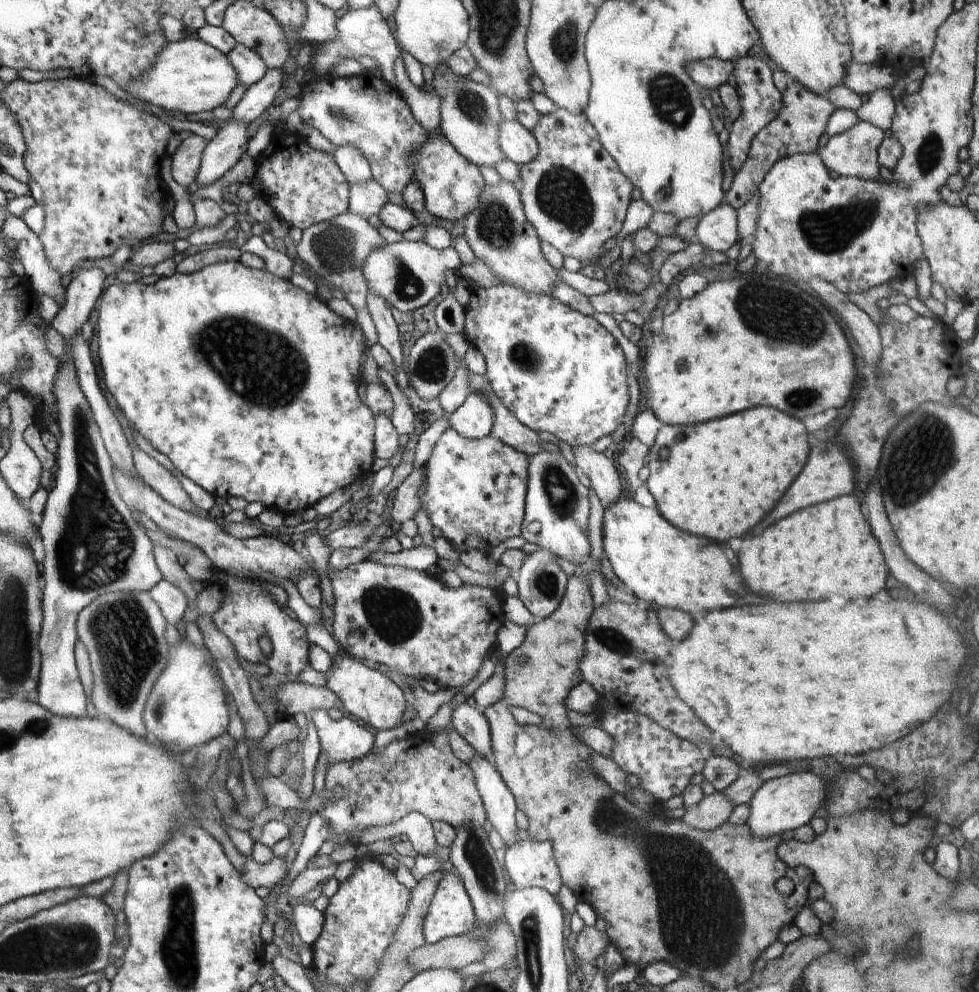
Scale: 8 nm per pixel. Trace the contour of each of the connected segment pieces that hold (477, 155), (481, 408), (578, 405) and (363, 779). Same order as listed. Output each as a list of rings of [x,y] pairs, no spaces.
[[[450,68],[434,69],[434,78],[429,90],[436,90],[442,98],[440,102],[440,130],[446,140],[454,146],[460,156],[464,156],[474,166],[490,166],[494,169],[496,163],[506,160],[500,148],[499,132],[501,116],[497,93],[485,84],[468,80],[464,76],[456,76]]]
[[[472,390],[464,404],[449,415],[450,426],[464,438],[481,439],[492,432],[494,408],[484,394]]]
[[[497,284],[495,287],[487,289],[484,287],[474,287],[470,290],[469,303],[463,308],[465,316],[464,336],[469,342],[484,356],[486,362],[485,377],[492,388],[492,392],[498,396],[498,400],[506,406],[508,412],[512,412],[524,426],[534,432],[548,432],[556,438],[566,442],[574,449],[579,446],[588,446],[594,444],[596,440],[603,436],[608,436],[622,424],[625,416],[626,407],[630,395],[628,394],[628,377],[626,370],[626,357],[624,351],[616,338],[604,328],[594,317],[584,316],[580,312],[572,310],[569,306],[562,304],[553,296],[544,296],[544,294],[534,294],[525,292],[522,288],[515,286]]]
[[[423,730],[421,733],[408,735],[403,740],[394,740],[382,752],[372,751],[362,760],[336,762],[325,773],[326,790],[332,792],[334,786],[344,788],[342,798],[326,798],[322,810],[317,813],[326,820],[330,828],[327,840],[334,840],[336,845],[348,842],[358,845],[364,830],[372,826],[388,826],[409,812],[420,812],[428,820],[444,821],[454,828],[468,826],[477,831],[479,828],[488,827],[485,806],[476,786],[474,772],[469,764],[454,756],[446,734]]]

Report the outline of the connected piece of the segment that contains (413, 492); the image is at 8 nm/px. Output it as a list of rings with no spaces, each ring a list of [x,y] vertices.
[[[425,468],[413,469],[408,478],[395,490],[394,504],[389,510],[389,520],[396,528],[406,520],[414,518],[420,510],[420,488],[425,482]]]

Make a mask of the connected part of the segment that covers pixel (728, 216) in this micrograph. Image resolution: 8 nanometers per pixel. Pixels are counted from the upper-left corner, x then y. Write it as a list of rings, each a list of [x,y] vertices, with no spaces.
[[[722,202],[714,210],[701,216],[695,230],[695,241],[706,249],[726,252],[739,240],[736,209]]]

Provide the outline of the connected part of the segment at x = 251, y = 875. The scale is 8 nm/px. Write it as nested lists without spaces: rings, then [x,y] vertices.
[[[274,857],[271,862],[266,864],[257,863],[250,858],[238,870],[238,874],[240,874],[242,882],[254,890],[262,886],[272,888],[279,880],[284,880],[288,875],[288,864],[284,858],[279,857]]]

